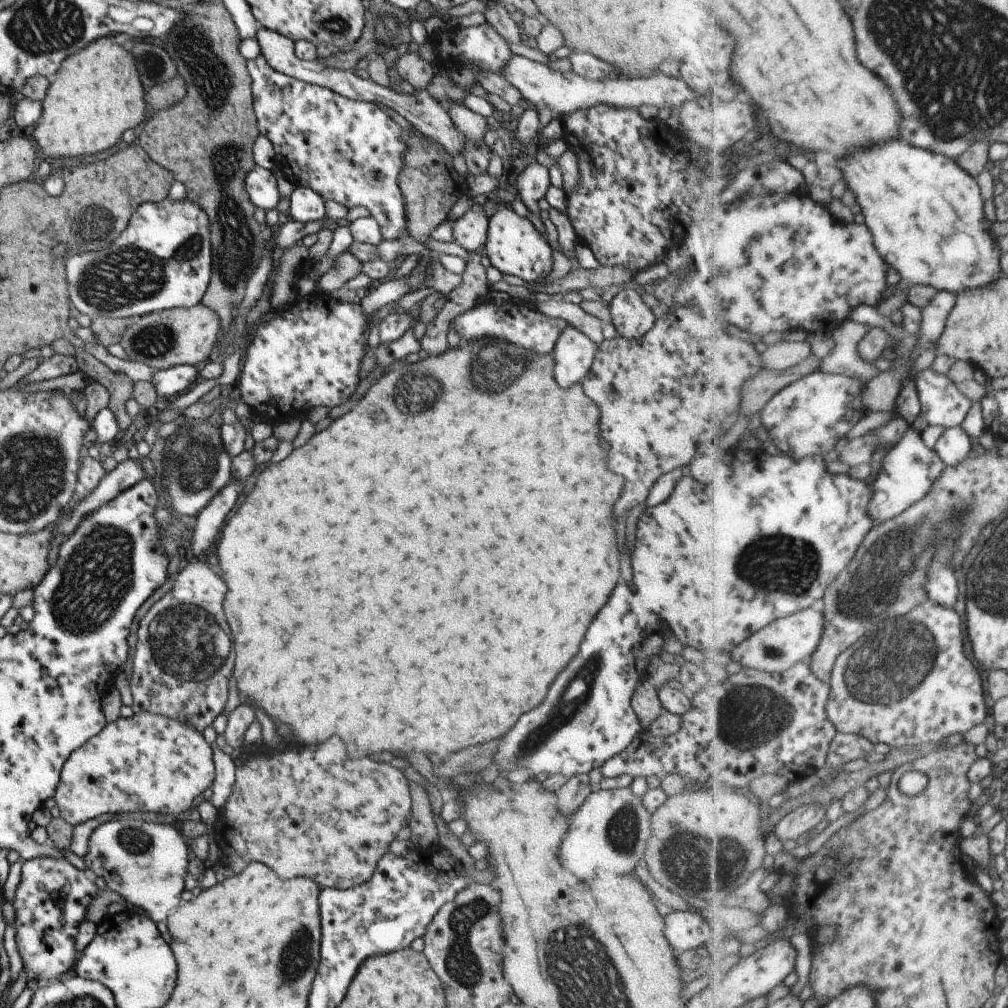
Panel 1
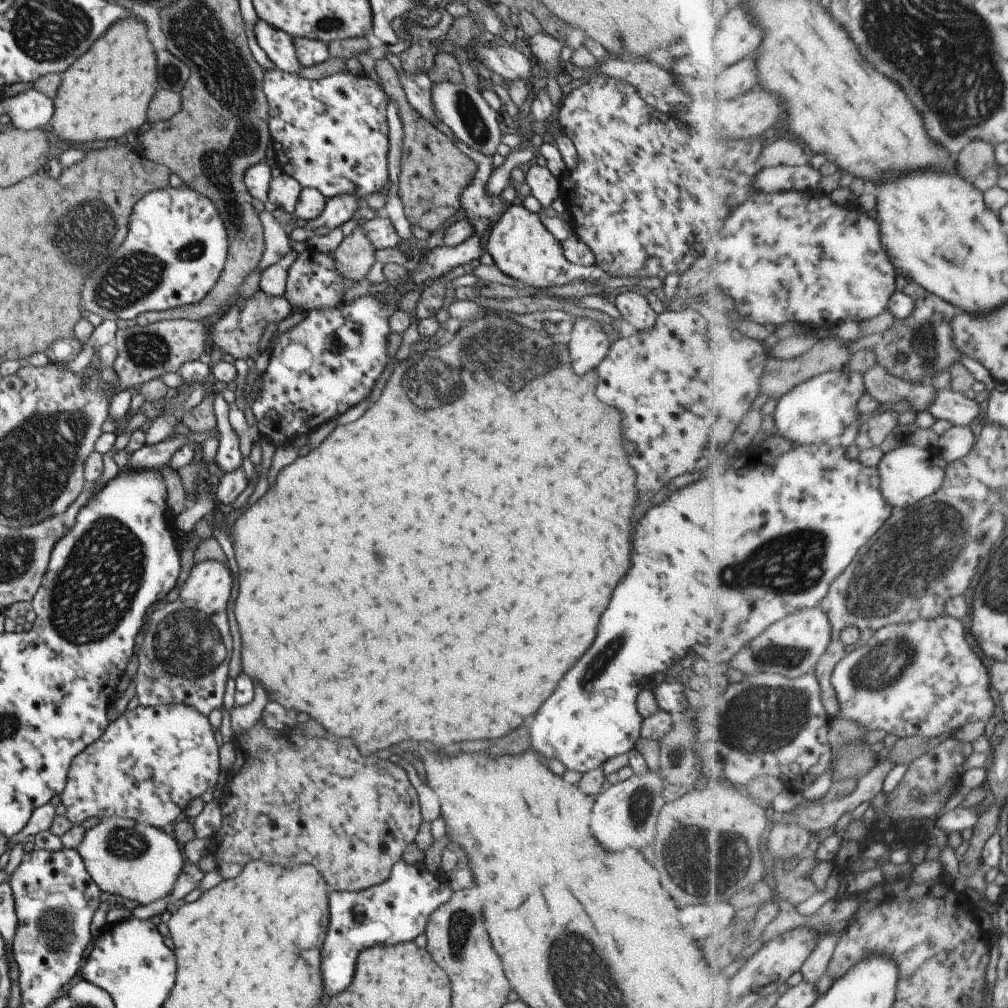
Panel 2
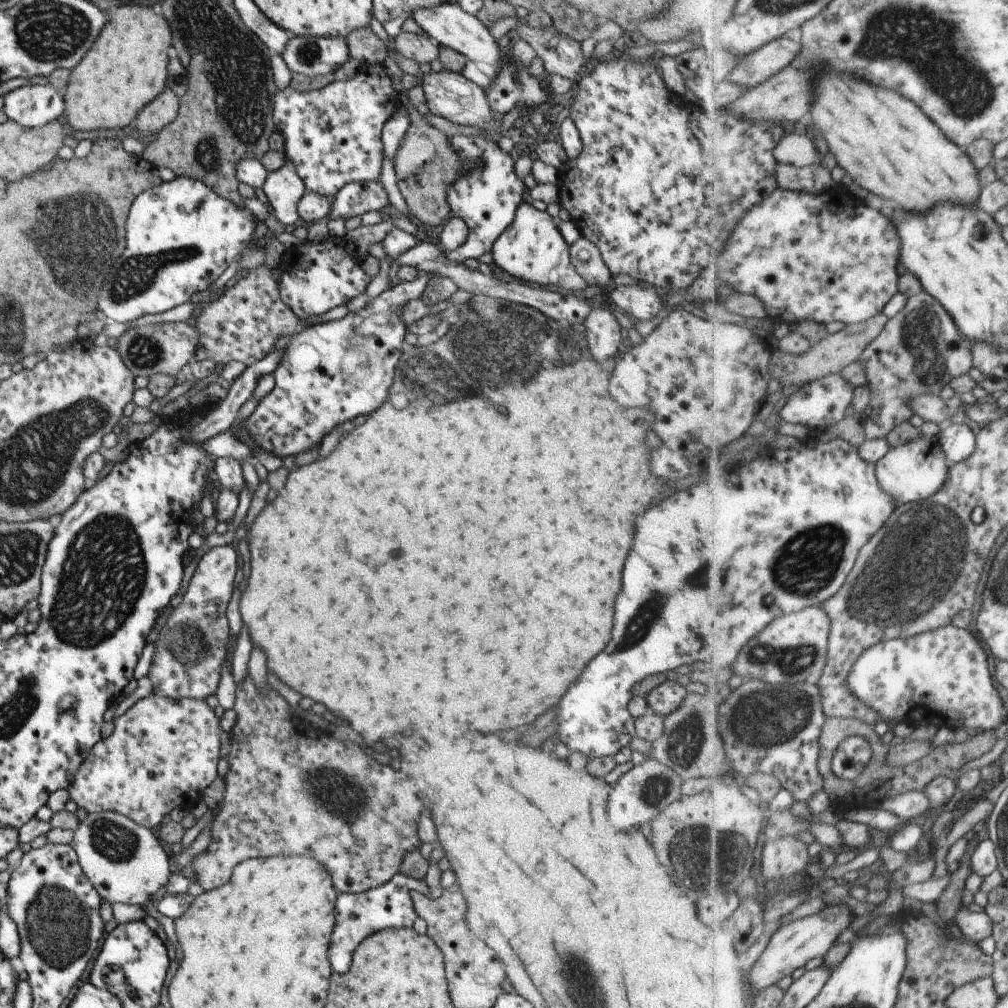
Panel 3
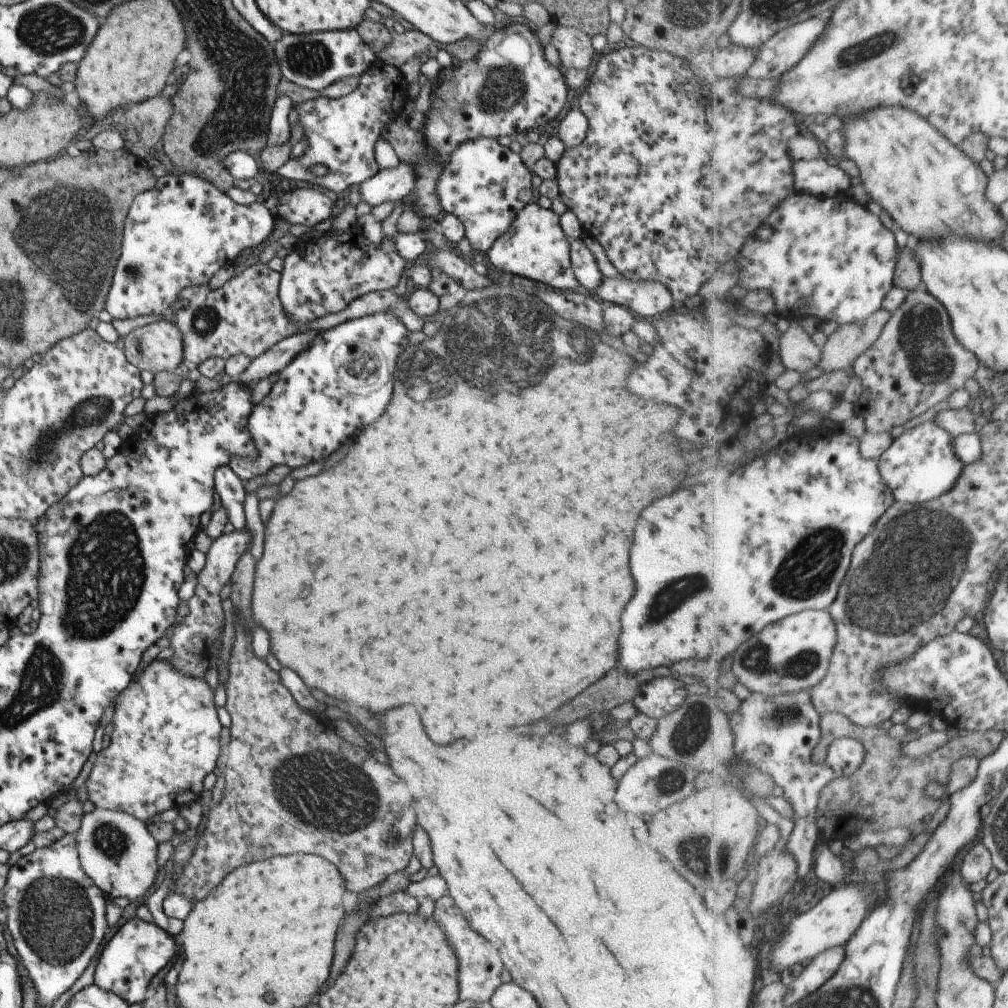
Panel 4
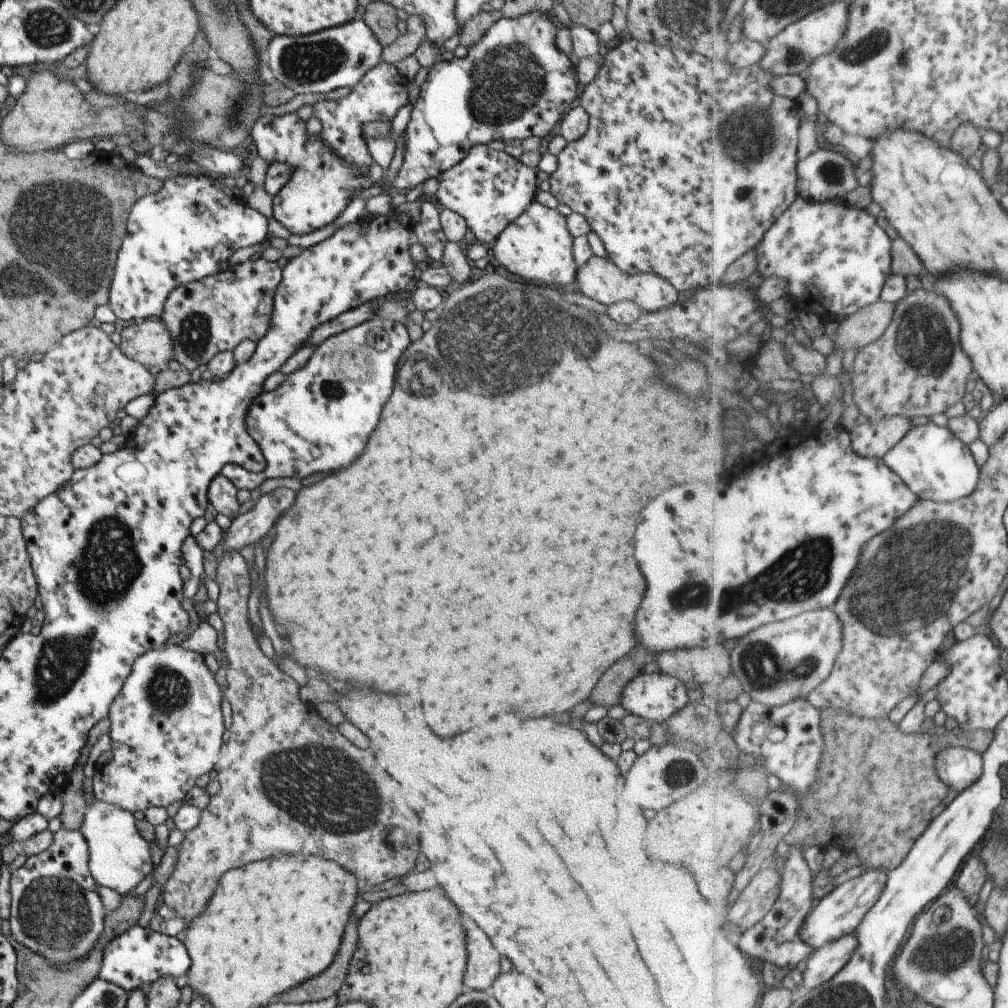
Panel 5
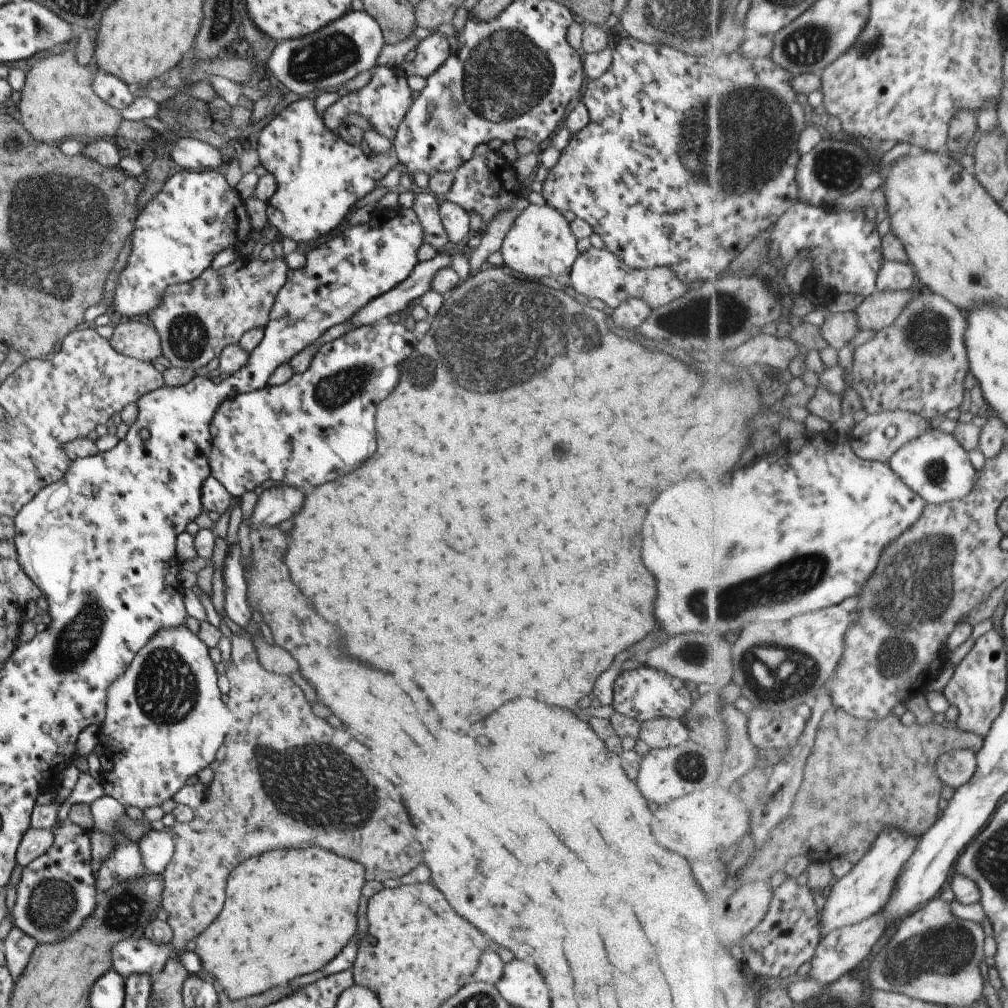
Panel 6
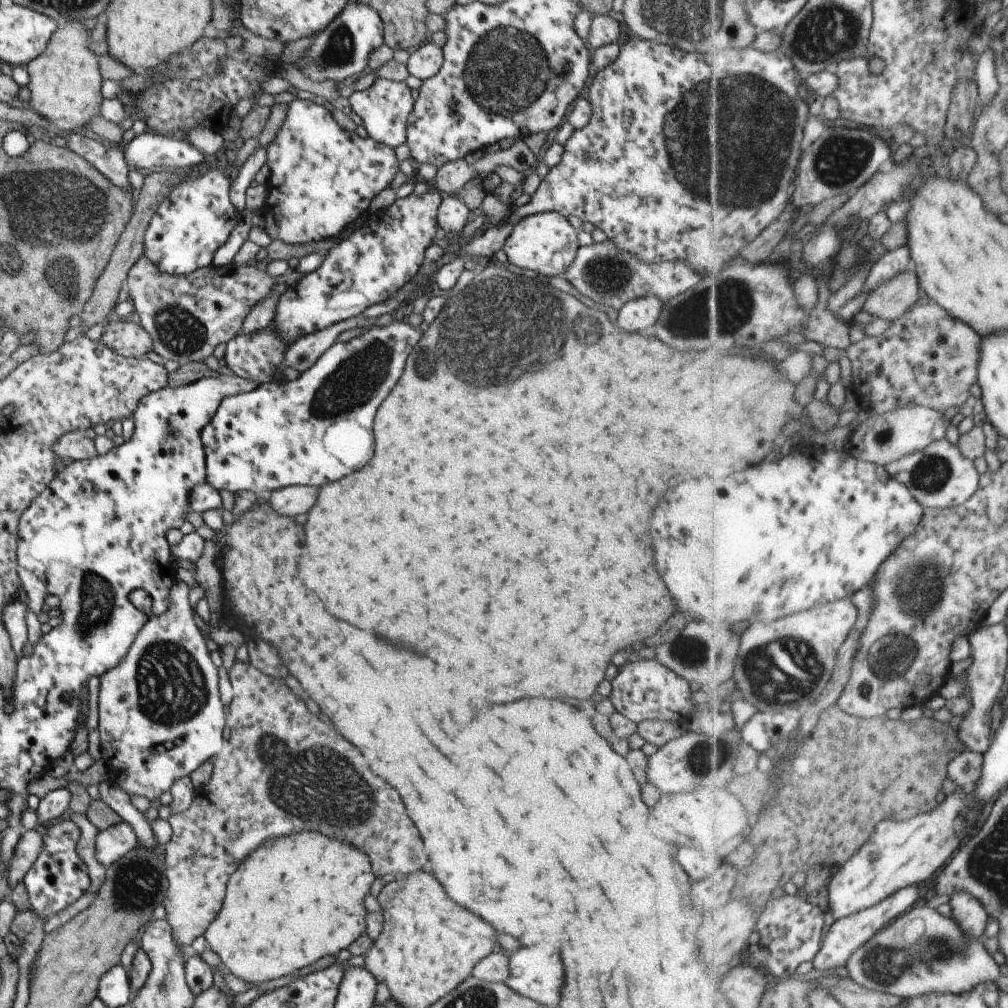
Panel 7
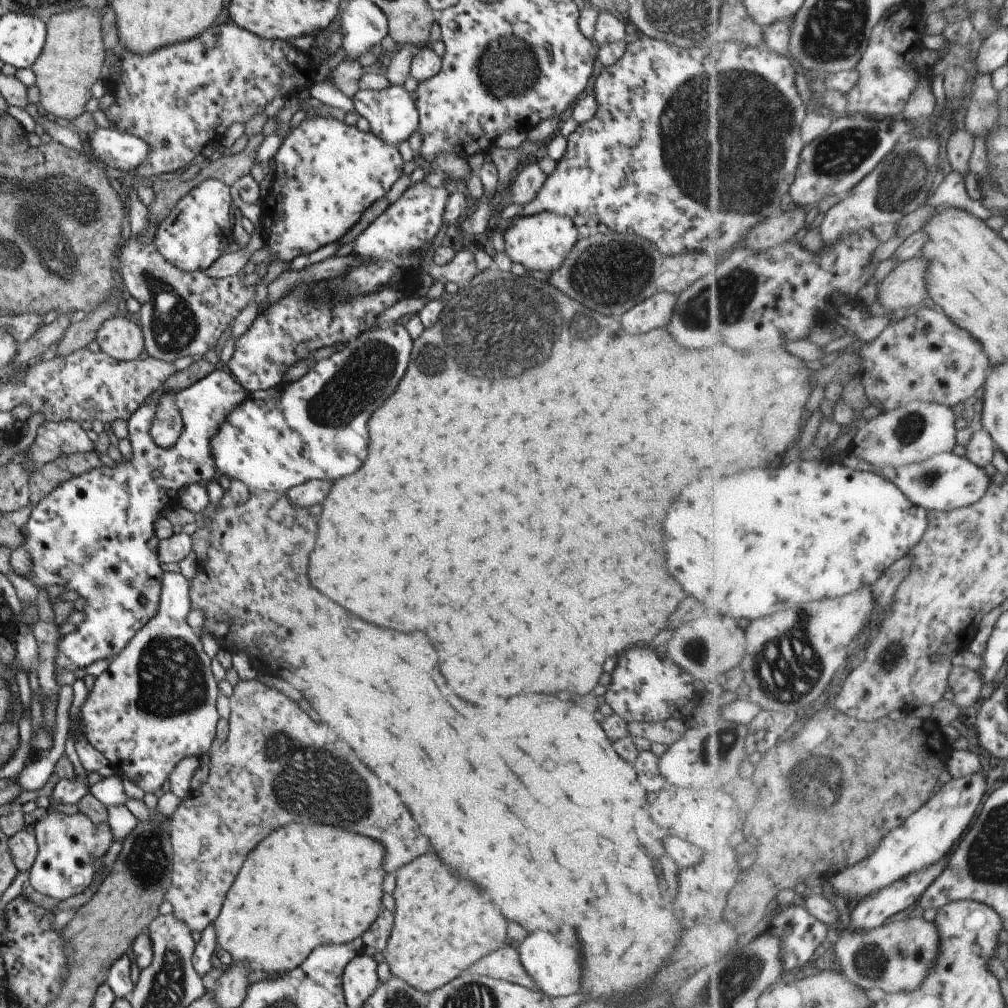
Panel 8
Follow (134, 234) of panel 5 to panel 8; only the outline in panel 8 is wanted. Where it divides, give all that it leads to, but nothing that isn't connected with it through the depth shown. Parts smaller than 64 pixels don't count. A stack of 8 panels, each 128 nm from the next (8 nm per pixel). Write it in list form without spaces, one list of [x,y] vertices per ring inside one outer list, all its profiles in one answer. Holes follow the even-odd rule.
[[[217,179],[202,180],[192,191],[182,196],[166,213],[158,219],[157,232],[151,242],[159,254],[171,265],[185,272],[205,270],[232,242],[229,206],[231,196],[228,186]]]

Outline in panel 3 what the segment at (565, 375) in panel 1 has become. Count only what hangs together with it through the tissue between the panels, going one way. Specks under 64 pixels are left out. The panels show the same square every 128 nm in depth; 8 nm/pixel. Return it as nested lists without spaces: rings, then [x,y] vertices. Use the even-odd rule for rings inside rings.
[[[607,307],[592,308],[582,325],[585,326],[587,350],[595,362],[612,358],[618,352],[620,327],[611,310]]]

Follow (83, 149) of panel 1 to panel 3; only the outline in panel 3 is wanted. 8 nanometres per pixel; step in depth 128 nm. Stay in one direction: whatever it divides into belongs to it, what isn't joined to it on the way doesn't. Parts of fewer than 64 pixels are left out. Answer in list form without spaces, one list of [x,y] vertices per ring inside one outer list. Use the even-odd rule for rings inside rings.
[[[143,6],[115,8],[101,28],[93,46],[70,69],[63,92],[63,122],[73,130],[125,128],[134,122],[137,112],[164,88],[167,78],[169,28],[161,16]]]

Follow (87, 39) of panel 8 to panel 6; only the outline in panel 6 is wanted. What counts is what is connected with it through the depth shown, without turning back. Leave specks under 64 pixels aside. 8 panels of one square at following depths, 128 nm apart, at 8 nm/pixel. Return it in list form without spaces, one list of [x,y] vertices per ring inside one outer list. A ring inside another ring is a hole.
[[[73,44],[40,57],[35,57],[32,60],[31,66],[26,69],[26,74],[24,74],[23,88],[20,90],[21,97],[17,105],[19,123],[25,129],[25,132],[29,134],[31,140],[58,144],[61,140],[65,140],[65,138],[91,141],[115,135],[115,130],[120,128],[120,124],[123,121],[119,115],[120,111],[103,102],[93,92],[93,88],[91,88],[93,75],[87,66],[83,66],[75,60]]]

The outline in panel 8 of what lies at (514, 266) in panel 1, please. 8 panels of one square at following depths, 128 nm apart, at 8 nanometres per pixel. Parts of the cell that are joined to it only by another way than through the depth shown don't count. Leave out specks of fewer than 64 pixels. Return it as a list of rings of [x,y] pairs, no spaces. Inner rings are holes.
[[[538,212],[531,216],[520,216],[511,220],[503,232],[503,246],[507,258],[533,272],[554,272],[571,252],[579,236],[571,218],[553,212]]]

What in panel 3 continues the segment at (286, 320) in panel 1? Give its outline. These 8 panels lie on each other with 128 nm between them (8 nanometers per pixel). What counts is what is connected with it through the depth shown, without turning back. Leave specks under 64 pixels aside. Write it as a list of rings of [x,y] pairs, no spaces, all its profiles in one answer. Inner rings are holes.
[[[477,132],[455,134],[450,138],[450,145],[459,158],[473,164],[467,174],[455,176],[445,192],[445,200],[448,200],[452,215],[461,217],[465,222],[467,236],[461,246],[445,251],[443,256],[455,264],[462,264],[467,258],[476,259],[481,254],[490,252],[497,236],[513,222],[515,209],[522,203],[525,185],[522,179],[515,176],[515,162],[510,158],[509,152],[503,152],[491,138],[485,138]],[[419,272],[417,278],[411,282],[391,284],[357,312],[348,312],[339,320],[314,324],[301,330],[299,334],[290,334],[288,344],[283,349],[283,356],[272,372],[273,388],[260,399],[247,418],[237,419],[239,426],[248,433],[254,447],[290,462],[298,453],[320,446],[321,438],[334,427],[357,416],[369,416],[377,410],[387,398],[395,366],[405,345],[404,336],[408,327],[403,324],[401,310],[410,300],[420,298],[429,276],[430,274]]]

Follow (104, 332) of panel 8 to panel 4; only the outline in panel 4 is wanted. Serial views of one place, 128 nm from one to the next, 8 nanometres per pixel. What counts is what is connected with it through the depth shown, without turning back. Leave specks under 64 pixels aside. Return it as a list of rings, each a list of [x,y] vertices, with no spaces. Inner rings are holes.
[[[169,319],[136,327],[122,340],[127,362],[139,371],[149,370],[153,375],[161,371],[177,372],[183,362],[182,335]]]

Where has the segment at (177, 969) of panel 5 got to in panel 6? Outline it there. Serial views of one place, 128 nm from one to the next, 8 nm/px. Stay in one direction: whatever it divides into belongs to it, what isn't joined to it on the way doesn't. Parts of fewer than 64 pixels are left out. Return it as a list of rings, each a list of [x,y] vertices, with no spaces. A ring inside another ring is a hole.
[[[127,938],[110,946],[111,969],[126,979],[131,974],[147,974],[151,979],[161,972],[167,960],[177,960],[188,974],[201,970],[201,960],[191,951],[179,952],[171,943],[155,944],[147,938]]]

